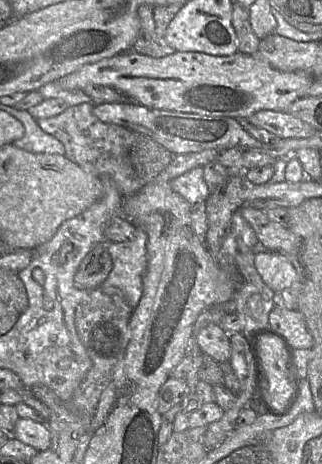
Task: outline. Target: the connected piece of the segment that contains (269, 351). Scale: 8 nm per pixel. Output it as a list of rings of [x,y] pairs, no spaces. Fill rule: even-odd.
[[[256,334],[252,348],[264,379],[263,400],[271,409],[282,409],[292,394],[292,384],[286,371],[286,350],[273,336]]]

